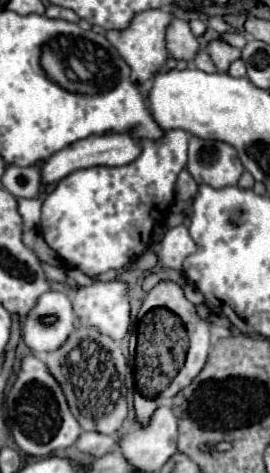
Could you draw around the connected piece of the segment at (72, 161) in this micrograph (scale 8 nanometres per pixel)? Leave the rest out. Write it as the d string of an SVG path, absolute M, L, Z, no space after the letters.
M105 134L105 136L89 136L79 142L73 142L71 146L65 146L63 150L55 152L41 168L43 170L43 184L55 184L67 174L81 170L81 168L91 168L91 166L125 166L133 162L141 152L139 140L131 134Z

